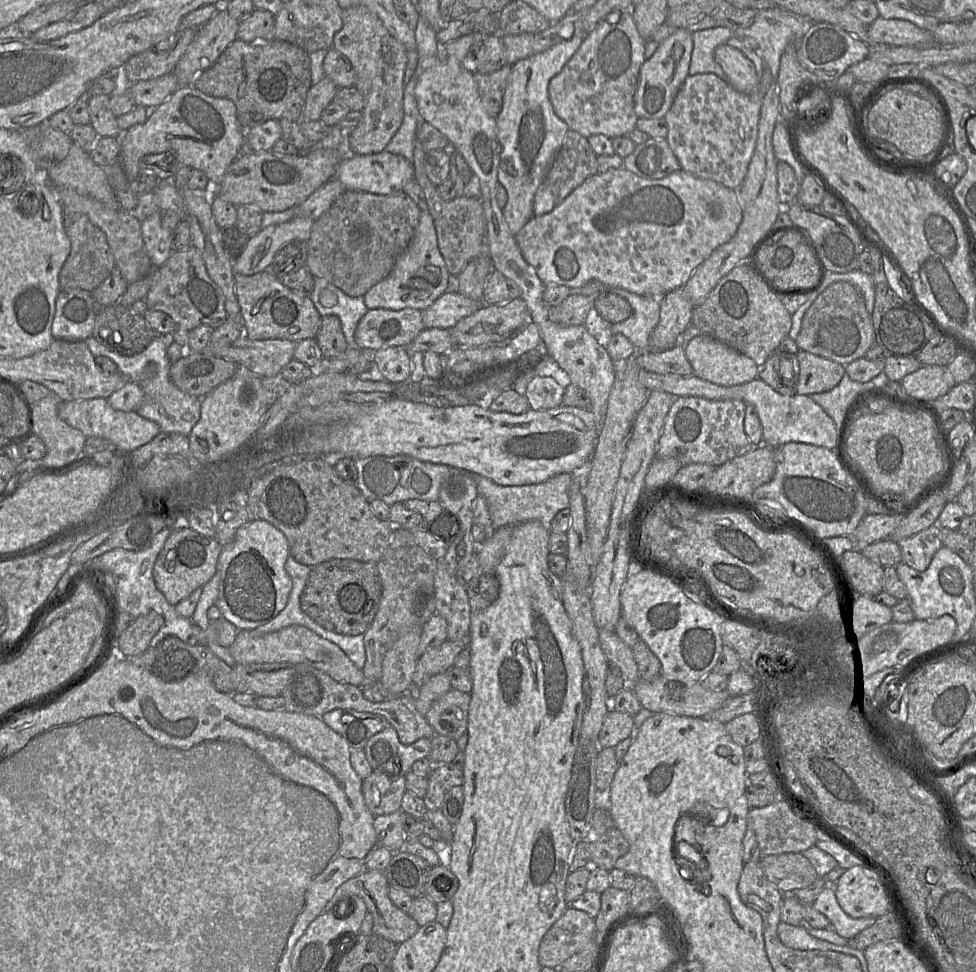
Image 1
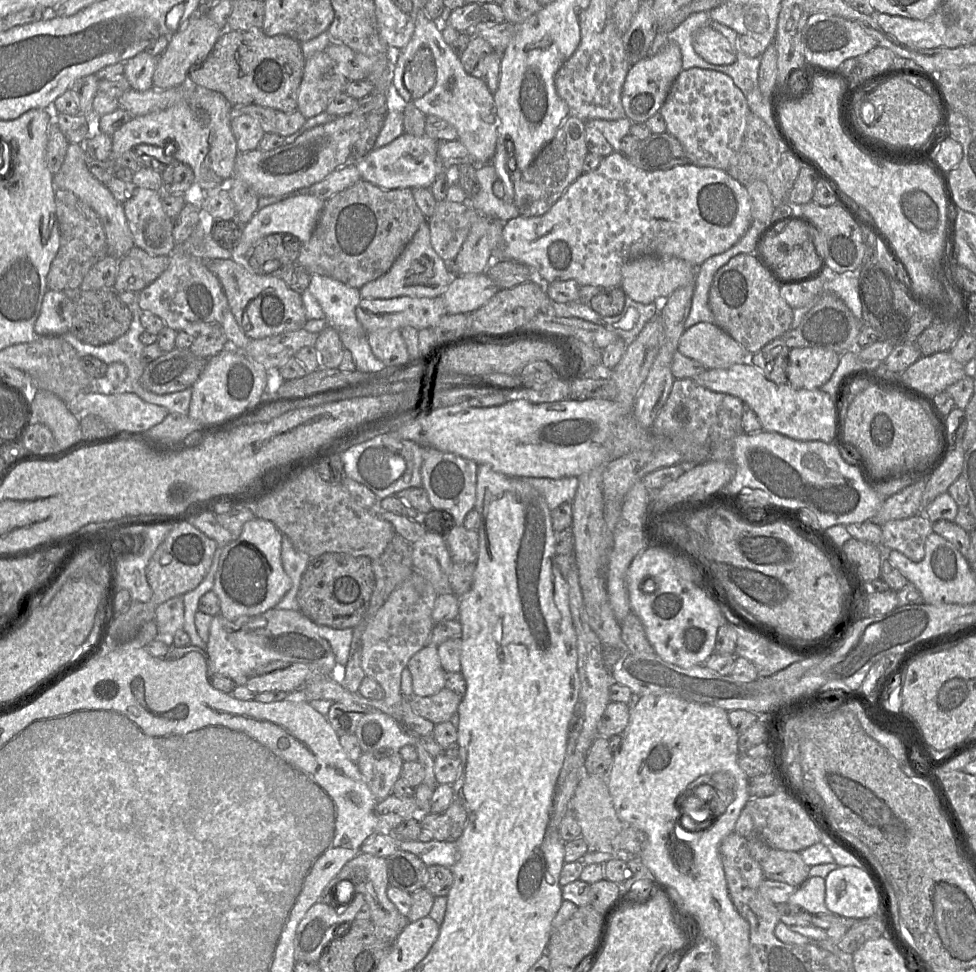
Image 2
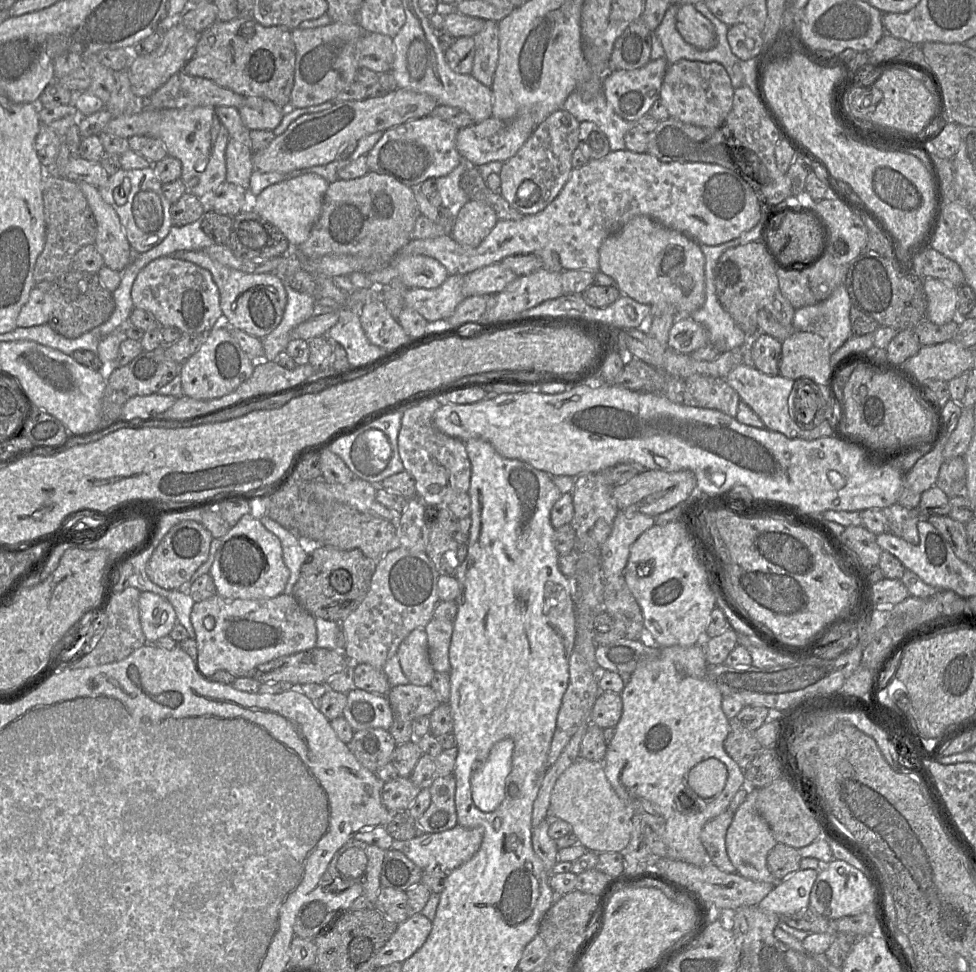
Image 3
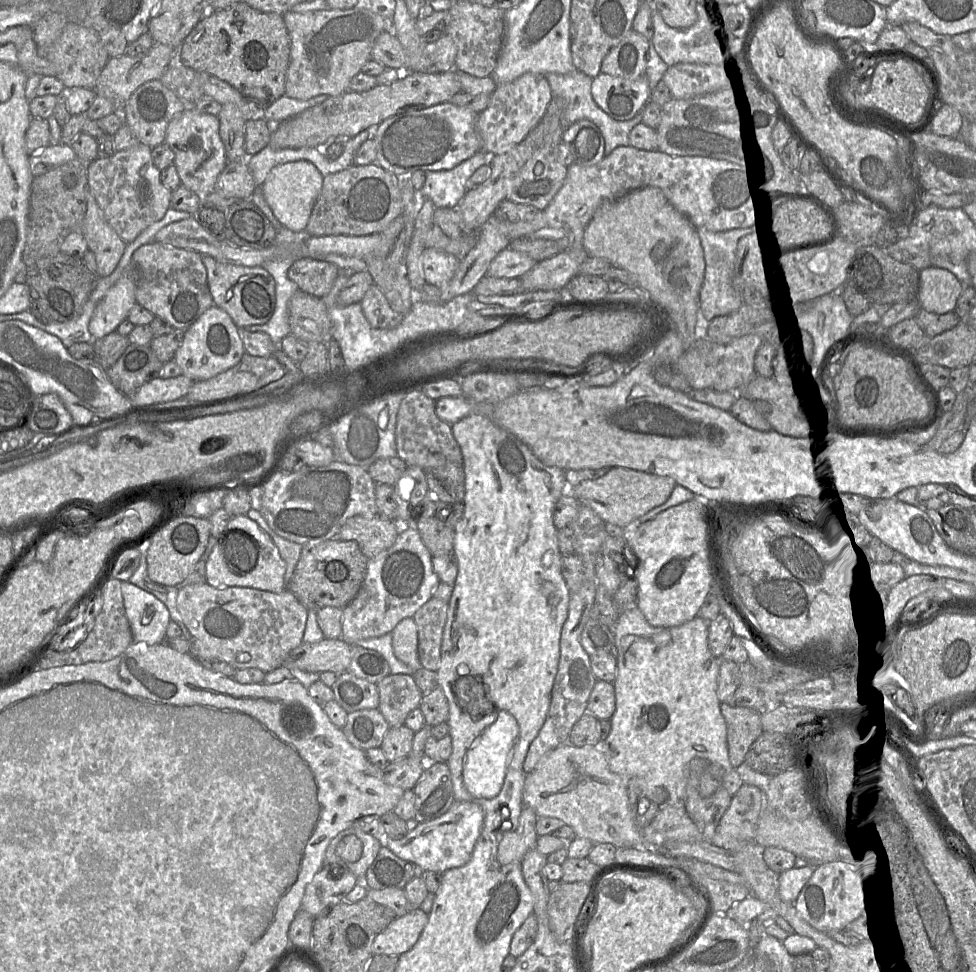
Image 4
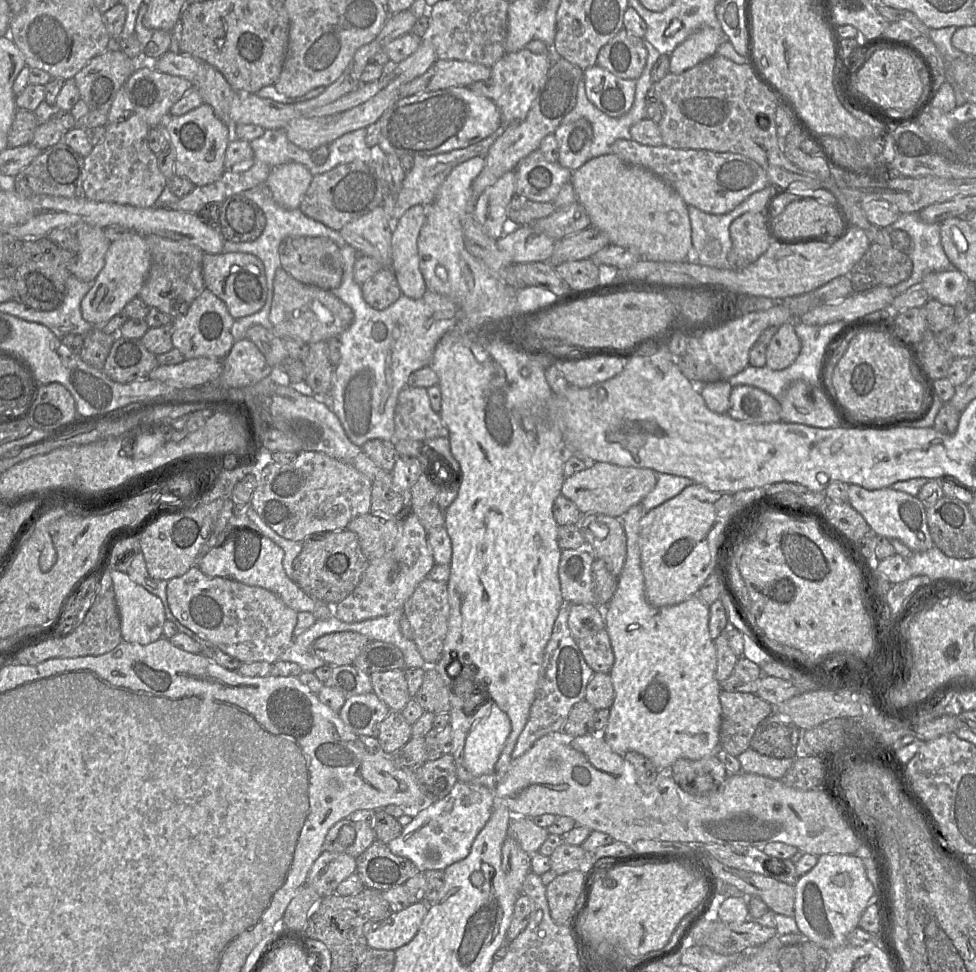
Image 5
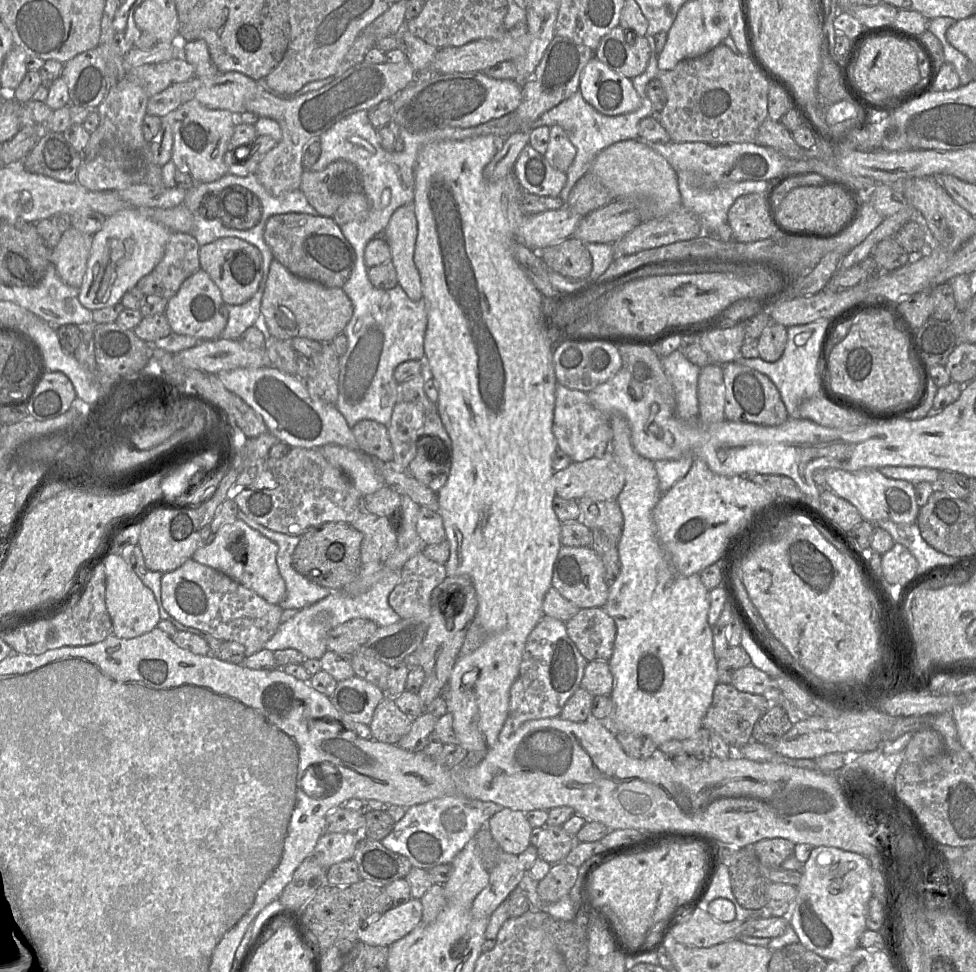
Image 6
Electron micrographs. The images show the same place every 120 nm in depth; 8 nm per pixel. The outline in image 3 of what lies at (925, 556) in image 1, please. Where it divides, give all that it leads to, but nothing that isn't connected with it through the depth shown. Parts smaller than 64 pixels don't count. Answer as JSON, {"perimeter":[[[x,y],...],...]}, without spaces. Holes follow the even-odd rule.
{"perimeter":[[[895,503],[885,508],[869,508],[860,512],[862,526],[875,535],[892,534],[906,542],[916,545],[919,543],[917,524],[919,521],[928,521],[928,516],[919,513],[918,508],[905,508]]]}

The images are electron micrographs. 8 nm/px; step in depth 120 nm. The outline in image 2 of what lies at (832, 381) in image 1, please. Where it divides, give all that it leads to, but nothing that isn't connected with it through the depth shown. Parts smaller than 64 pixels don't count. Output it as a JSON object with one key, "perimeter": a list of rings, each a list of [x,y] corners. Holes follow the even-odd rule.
{"perimeter":[[[791,348],[786,373],[789,385],[799,389],[820,389],[838,367],[840,356],[822,348]]]}

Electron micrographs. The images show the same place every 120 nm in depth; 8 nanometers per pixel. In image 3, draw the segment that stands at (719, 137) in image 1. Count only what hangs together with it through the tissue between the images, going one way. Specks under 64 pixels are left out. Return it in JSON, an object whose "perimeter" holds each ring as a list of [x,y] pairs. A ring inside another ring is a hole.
{"perimeter":[[[679,60],[665,72],[660,99],[670,117],[696,126],[718,128],[732,109],[734,90],[728,72],[720,63]]]}

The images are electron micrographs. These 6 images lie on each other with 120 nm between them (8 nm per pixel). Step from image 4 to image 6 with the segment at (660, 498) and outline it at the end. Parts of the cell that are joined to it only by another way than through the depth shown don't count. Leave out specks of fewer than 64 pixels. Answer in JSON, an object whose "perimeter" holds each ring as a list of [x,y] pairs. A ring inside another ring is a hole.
{"perimeter":[[[611,451],[602,457],[591,458],[583,462],[572,462],[564,470],[553,475],[556,497],[579,500],[589,498],[596,501],[617,501],[626,483],[626,474]]]}

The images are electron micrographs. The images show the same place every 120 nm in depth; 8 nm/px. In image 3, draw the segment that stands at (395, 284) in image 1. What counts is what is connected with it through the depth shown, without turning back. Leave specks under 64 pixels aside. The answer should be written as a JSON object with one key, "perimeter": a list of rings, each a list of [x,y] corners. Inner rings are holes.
{"perimeter":[[[426,255],[395,256],[388,265],[368,274],[372,287],[386,286],[399,279],[407,289],[434,289],[449,276],[438,260]]]}

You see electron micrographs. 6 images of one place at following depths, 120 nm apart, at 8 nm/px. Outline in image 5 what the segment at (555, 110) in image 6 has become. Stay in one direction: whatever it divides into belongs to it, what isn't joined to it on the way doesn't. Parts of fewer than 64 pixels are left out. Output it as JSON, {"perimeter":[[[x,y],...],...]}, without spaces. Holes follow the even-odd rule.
{"perimeter":[[[641,39],[643,45],[647,50],[647,60],[644,70],[641,76],[635,81],[635,98],[631,109],[625,115],[621,117],[611,117],[599,110],[594,104],[592,104],[586,95],[583,76],[577,86],[576,104],[573,109],[562,119],[562,124],[569,124],[578,119],[587,119],[593,130],[593,142],[590,150],[591,158],[609,153],[611,145],[618,139],[629,140],[631,139],[630,128],[635,123],[646,118],[645,115],[645,98],[649,89],[653,86],[651,80],[651,70],[656,63],[659,53],[658,51],[645,39]]]}

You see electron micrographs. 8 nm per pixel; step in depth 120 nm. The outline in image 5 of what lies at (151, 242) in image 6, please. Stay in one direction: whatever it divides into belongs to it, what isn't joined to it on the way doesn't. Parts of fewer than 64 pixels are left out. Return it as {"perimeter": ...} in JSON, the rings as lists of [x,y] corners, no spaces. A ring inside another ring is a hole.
{"perimeter":[[[137,231],[124,232],[117,240],[111,241],[105,255],[105,265],[81,301],[83,319],[94,328],[102,329],[102,326],[120,313],[130,300],[139,295],[150,266],[151,253],[143,234]]]}

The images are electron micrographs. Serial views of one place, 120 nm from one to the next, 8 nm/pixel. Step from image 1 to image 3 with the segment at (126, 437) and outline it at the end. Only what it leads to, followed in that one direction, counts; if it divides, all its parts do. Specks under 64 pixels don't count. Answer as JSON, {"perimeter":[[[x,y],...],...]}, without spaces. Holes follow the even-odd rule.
{"perimeter":[[[154,393],[147,396],[134,396],[128,399],[121,410],[119,422],[131,423],[146,420],[167,411],[175,402],[173,396]]]}

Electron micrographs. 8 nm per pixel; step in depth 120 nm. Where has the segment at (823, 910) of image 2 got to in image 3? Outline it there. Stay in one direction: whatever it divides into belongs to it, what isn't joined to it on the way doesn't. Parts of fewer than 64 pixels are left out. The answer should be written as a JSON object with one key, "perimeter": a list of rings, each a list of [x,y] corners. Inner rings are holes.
{"perimeter":[[[799,869],[782,881],[776,881],[774,888],[757,906],[777,915],[808,909],[810,891],[817,874],[814,869]]]}

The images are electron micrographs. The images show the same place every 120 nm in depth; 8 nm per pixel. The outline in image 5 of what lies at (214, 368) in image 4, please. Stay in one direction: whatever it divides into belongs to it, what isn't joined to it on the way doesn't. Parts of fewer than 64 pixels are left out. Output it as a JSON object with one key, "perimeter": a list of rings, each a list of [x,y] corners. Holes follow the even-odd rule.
{"perimeter":[[[207,288],[191,303],[187,312],[172,320],[172,343],[185,359],[205,357],[223,360],[235,340],[231,333],[234,318],[225,303]]]}

